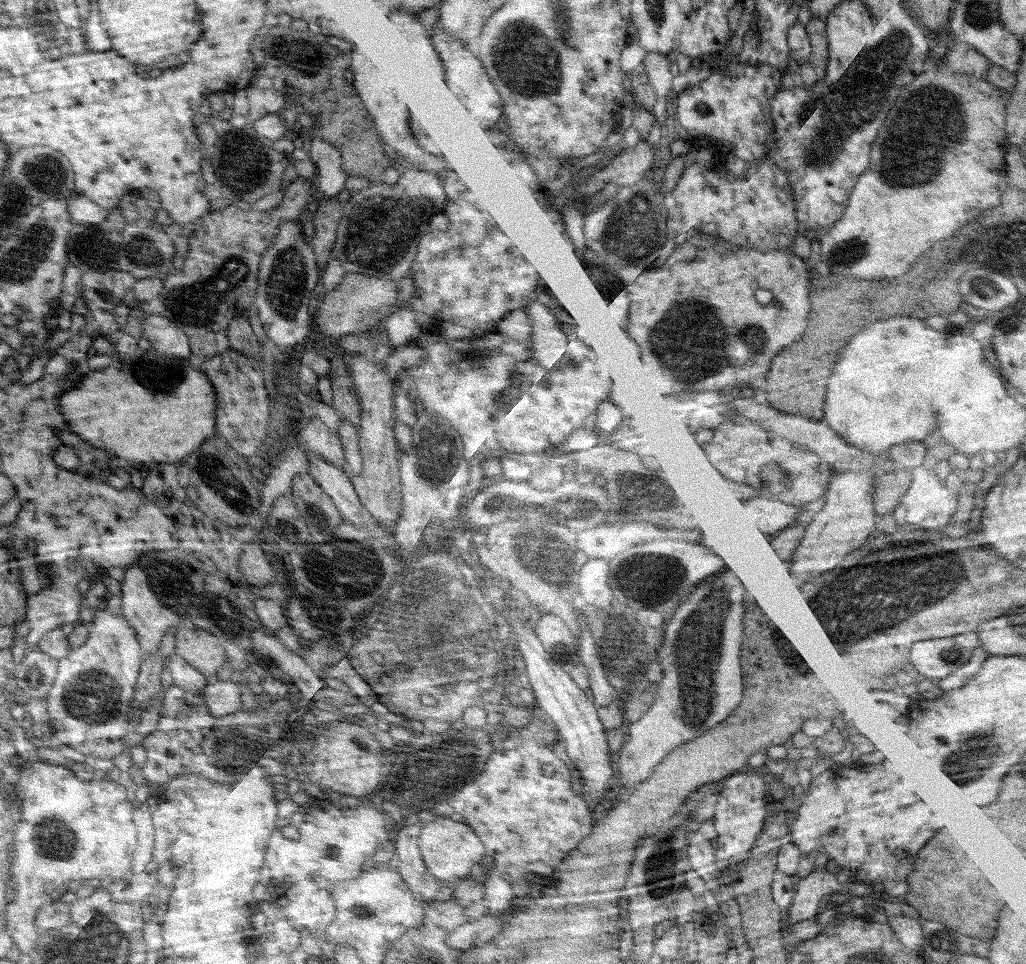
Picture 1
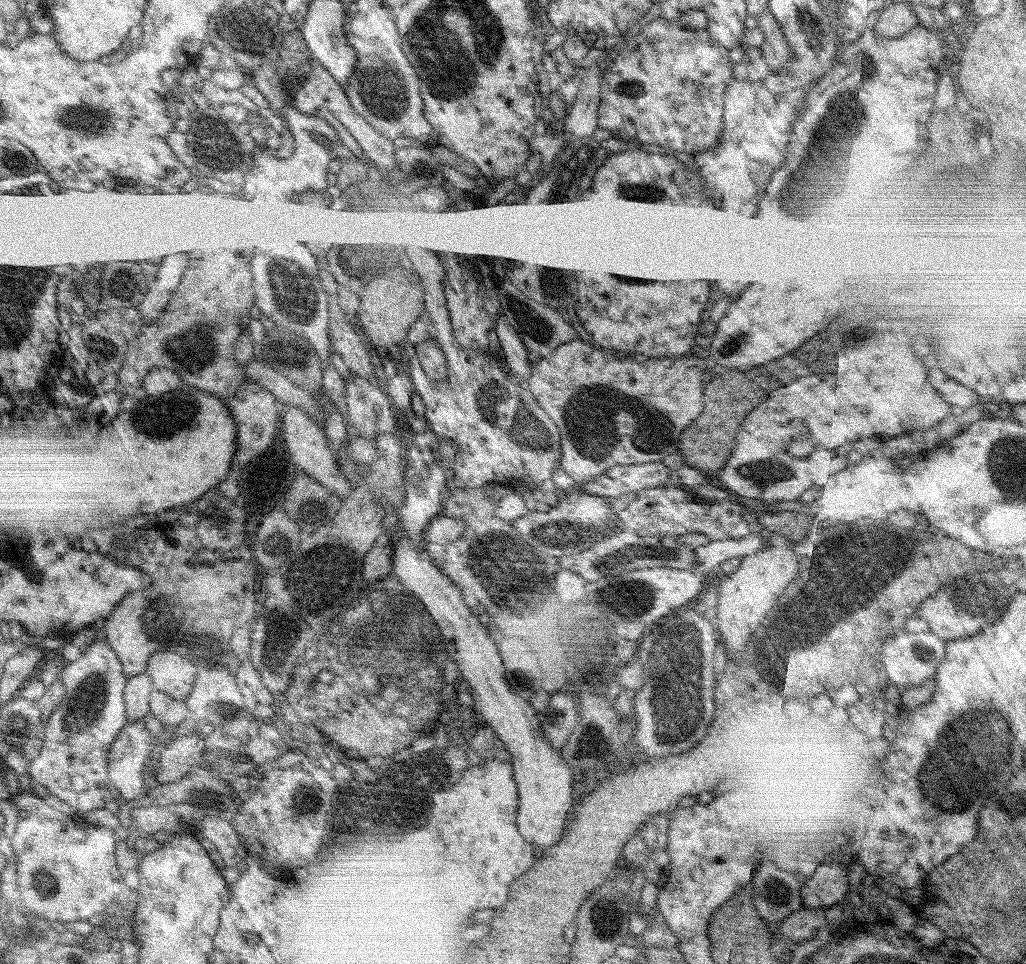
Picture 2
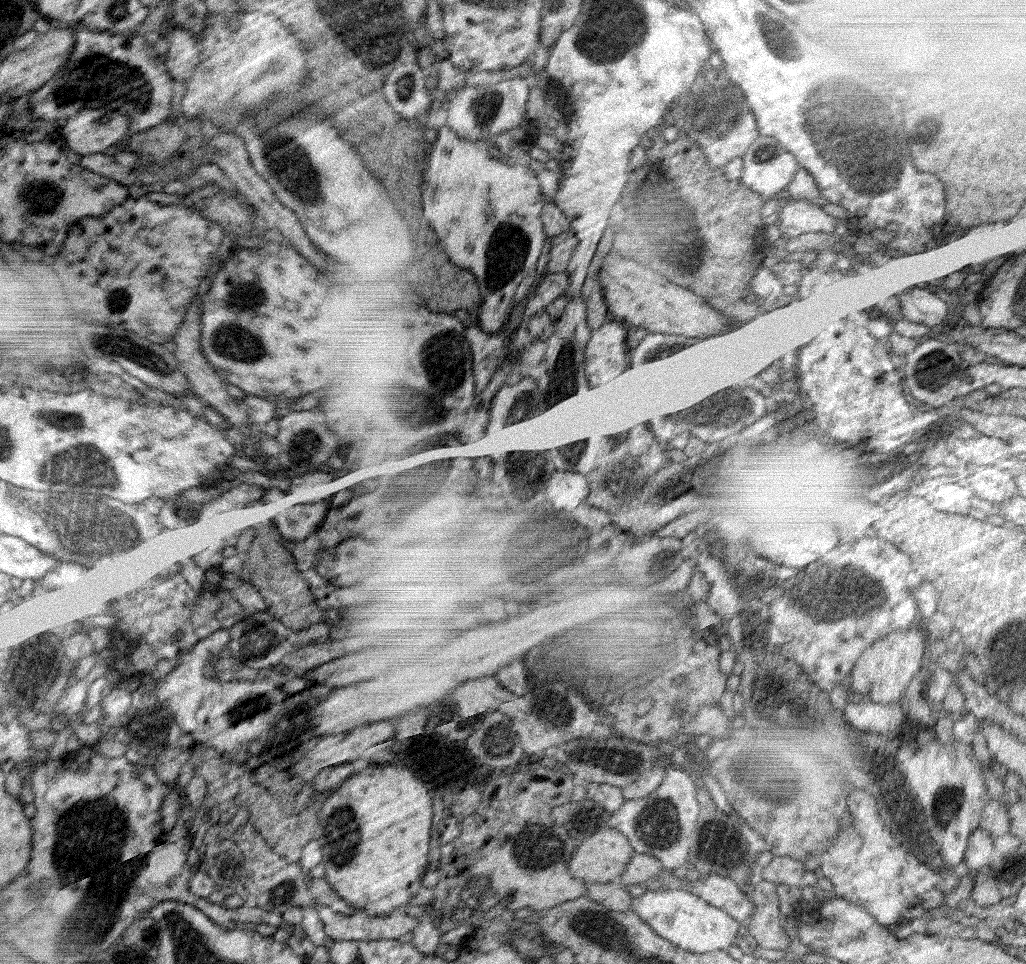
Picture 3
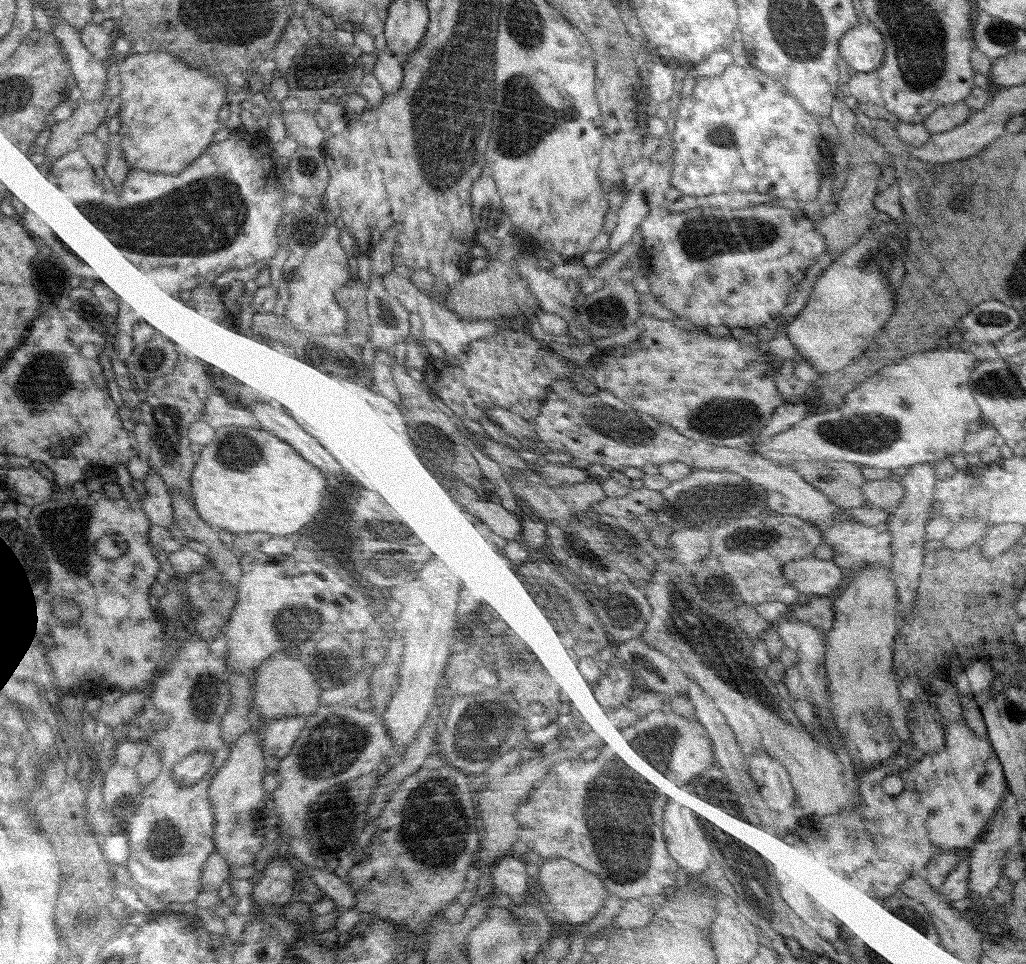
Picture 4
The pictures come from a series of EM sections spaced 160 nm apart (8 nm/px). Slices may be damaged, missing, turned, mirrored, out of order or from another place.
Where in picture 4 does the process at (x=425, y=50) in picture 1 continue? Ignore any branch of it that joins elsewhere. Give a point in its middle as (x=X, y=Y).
(x=407, y=23)

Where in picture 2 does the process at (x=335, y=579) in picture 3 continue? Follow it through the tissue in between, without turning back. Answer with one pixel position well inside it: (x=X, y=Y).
(x=435, y=363)

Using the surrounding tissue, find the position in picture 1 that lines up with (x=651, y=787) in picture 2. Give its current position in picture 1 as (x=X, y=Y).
(x=690, y=764)

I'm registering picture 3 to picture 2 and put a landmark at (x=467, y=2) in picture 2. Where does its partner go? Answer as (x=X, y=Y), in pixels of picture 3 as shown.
(x=7, y=436)

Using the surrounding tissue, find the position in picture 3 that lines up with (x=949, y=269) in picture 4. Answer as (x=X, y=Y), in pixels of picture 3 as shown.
(x=342, y=117)

